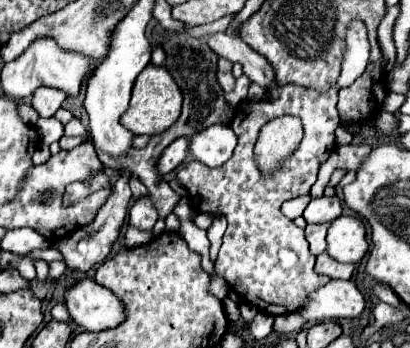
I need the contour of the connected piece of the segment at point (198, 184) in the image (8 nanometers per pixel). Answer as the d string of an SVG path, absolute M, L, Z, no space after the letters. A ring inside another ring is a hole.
M283 85L277 99L245 99L235 107L231 119L231 129L237 135L233 157L217 169L193 159L181 167L181 173L177 169L177 179L187 189L193 207L199 213L207 211L211 215L223 215L229 221L219 257L215 261L215 271L227 279L229 287L239 293L245 303L253 303L259 311L271 315L297 311L303 307L303 299L311 291L329 281L325 275L315 273L315 257L309 251L305 233L281 213L281 205L289 199L309 193L317 181L321 163L325 163L329 153L335 149L335 129L339 127L339 113L335 107L337 91L337 87L331 87L327 93L319 93L309 87ZM283 115L299 117L303 121L305 135L293 155L281 163L281 171L265 175L257 169L253 153L257 133L263 123ZM281 249L295 253L295 263L291 267L281 265Z

